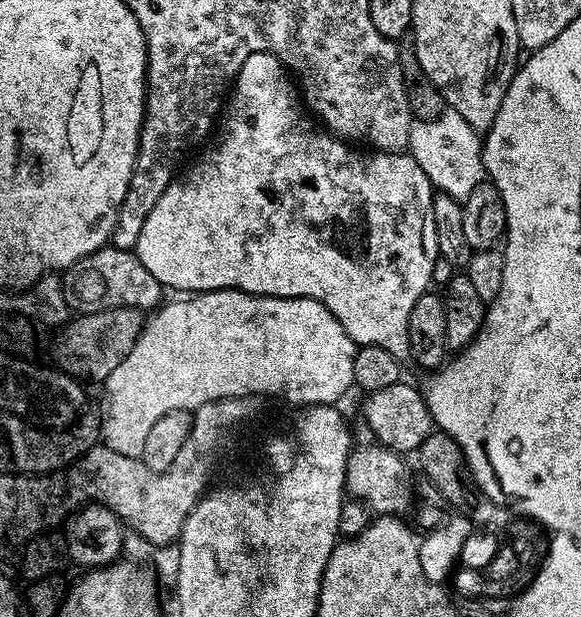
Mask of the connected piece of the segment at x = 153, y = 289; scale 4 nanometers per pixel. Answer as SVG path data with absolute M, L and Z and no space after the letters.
M114 245L102 247L100 251L94 251L92 255L76 263L70 275L70 298L73 300L74 306L76 303L76 305L79 306L78 310L83 313L89 311L112 311L118 307L137 307L140 309L152 307L152 309L155 309L158 308L165 299L165 296L163 296L163 294L165 294L163 283L157 281L157 277L141 263L134 250L126 251Z

